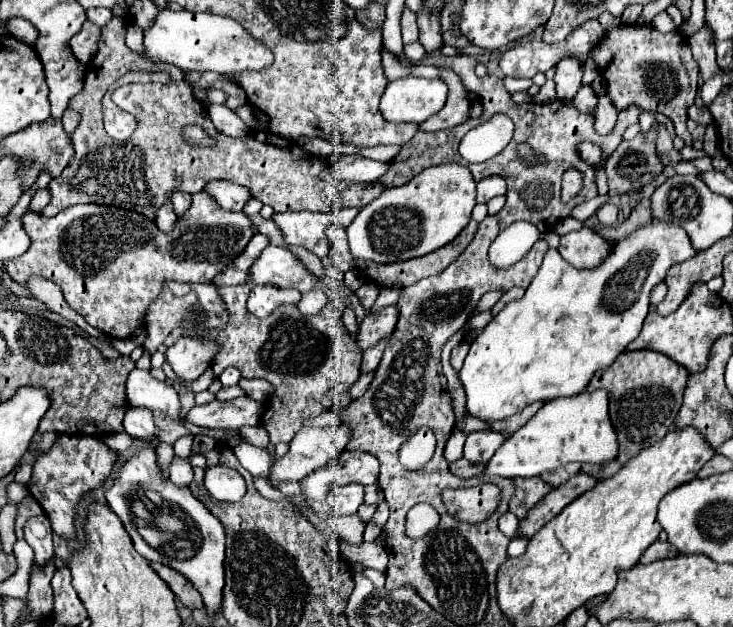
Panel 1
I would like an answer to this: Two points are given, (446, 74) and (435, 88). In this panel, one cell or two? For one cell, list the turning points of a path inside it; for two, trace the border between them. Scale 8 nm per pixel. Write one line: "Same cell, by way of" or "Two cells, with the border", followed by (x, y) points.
Two cells, with the border (420, 124), (423, 121), (429, 119), (429, 117), (436, 115), (441, 109), (443, 109), (445, 103), (447, 102), (448, 87), (447, 84), (440, 78)

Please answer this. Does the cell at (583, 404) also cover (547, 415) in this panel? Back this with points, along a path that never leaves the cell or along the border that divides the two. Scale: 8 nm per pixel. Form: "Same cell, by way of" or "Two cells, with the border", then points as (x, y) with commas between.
Same cell, by way of (565, 411)

